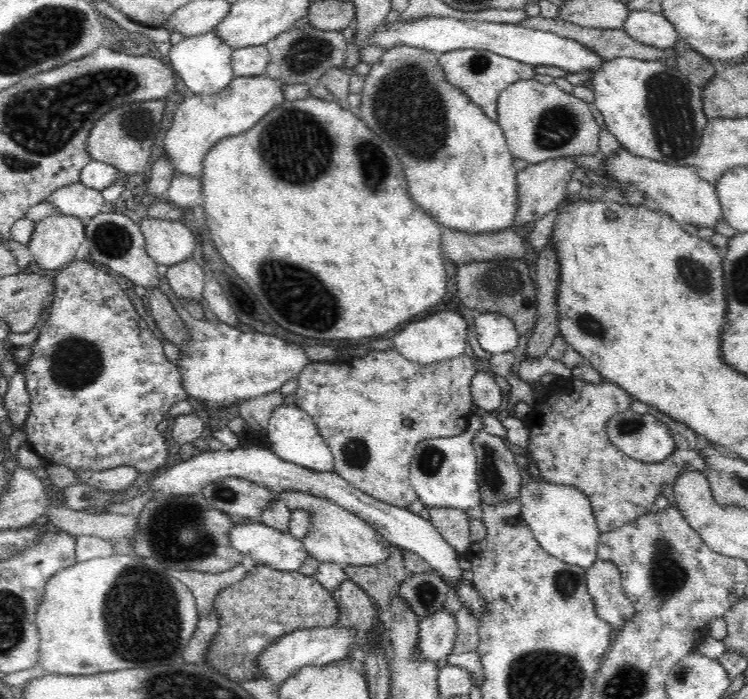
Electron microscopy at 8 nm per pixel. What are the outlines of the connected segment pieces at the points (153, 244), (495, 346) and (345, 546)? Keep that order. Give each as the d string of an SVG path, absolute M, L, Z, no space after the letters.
M144 217L139 225L148 256L156 264L169 267L192 257L194 234L182 221Z
M475 314L474 327L480 347L491 355L514 352L519 334L513 321L502 314Z
M298 490L277 493L277 496L280 500L282 500L286 504L286 507L288 507L291 511L296 510L296 508L299 508L300 510L305 510L306 512L309 512L309 516L311 516L311 525L309 531L306 533L306 536L304 536L304 538L301 541L303 542L303 545L305 546L305 549L307 550L308 554L310 554L310 556L312 556L313 558L316 558L316 560L318 560L322 564L326 564L326 562L332 562L333 564L342 565L342 568L350 565L366 566L382 564L382 562L386 562L386 560L390 558L389 546L392 545L392 547L396 547L398 548L398 550L401 550L403 560L405 561L404 566L406 567L407 576L412 576L418 573L432 573L432 575L439 575L437 574L437 572L435 572L435 570L431 566L428 566L428 564L426 564L426 561L424 561L424 559L420 559L420 556L414 554L414 552L404 551L404 549L399 548L399 546L393 546L393 544L389 544L389 542L379 532L376 532L376 530L374 530L373 526L370 526L370 524L368 524L365 520L358 518L353 512L350 512L349 510L346 510L345 508L338 506L336 503L333 503L332 501L320 498L319 496L314 496L313 494L308 494L308 492L300 492Z

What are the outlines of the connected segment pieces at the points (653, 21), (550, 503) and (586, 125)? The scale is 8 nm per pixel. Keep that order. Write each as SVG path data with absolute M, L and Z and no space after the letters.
M630 11L623 29L634 40L661 49L671 49L679 40L676 29L663 13Z
M528 479L521 485L519 501L520 516L533 532L534 538L548 555L586 570L598 560L597 548L601 532L588 496L572 485L558 485L539 479Z
M520 80L506 87L497 102L497 123L503 130L509 151L529 164L548 159L598 153L601 123L591 103L561 90L556 84Z

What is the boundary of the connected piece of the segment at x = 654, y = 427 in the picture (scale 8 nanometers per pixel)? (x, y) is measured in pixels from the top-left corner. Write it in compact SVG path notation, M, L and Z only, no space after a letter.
M631 409L626 410L626 412L618 412L606 422L605 427L610 442L618 450L642 463L661 463L676 450L668 426L650 413L636 414Z

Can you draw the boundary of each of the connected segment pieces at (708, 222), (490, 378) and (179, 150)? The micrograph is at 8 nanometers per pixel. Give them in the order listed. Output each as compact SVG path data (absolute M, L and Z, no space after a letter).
M622 146L611 157L604 158L603 163L606 177L635 186L649 200L655 202L661 213L668 213L679 225L694 224L698 228L714 229L723 217L716 185L700 178L695 165L672 166L665 162L636 156Z
M477 371L470 383L473 404L479 409L496 413L502 402L502 393L506 387L499 384L492 374Z
M262 73L262 76L235 77L228 88L209 95L192 94L182 100L163 142L164 155L151 168L147 194L161 197L175 175L200 177L203 160L220 139L245 133L284 101L283 83Z

